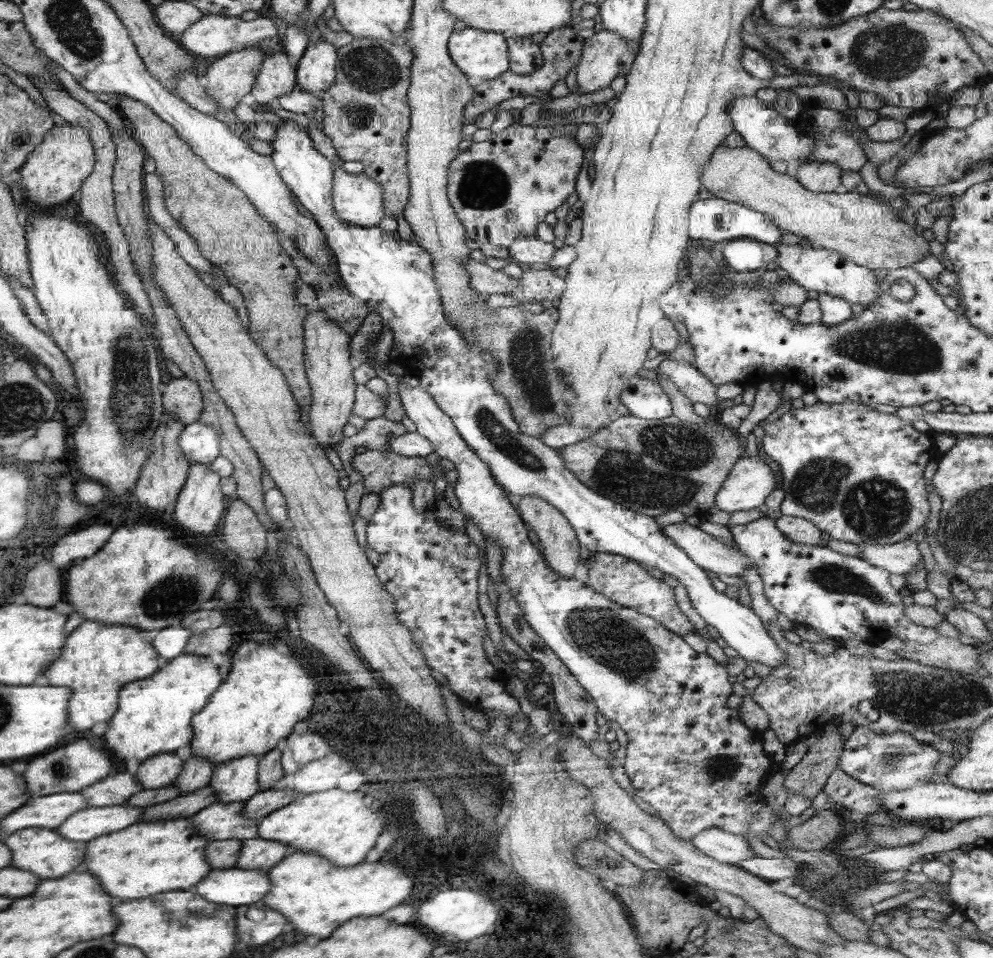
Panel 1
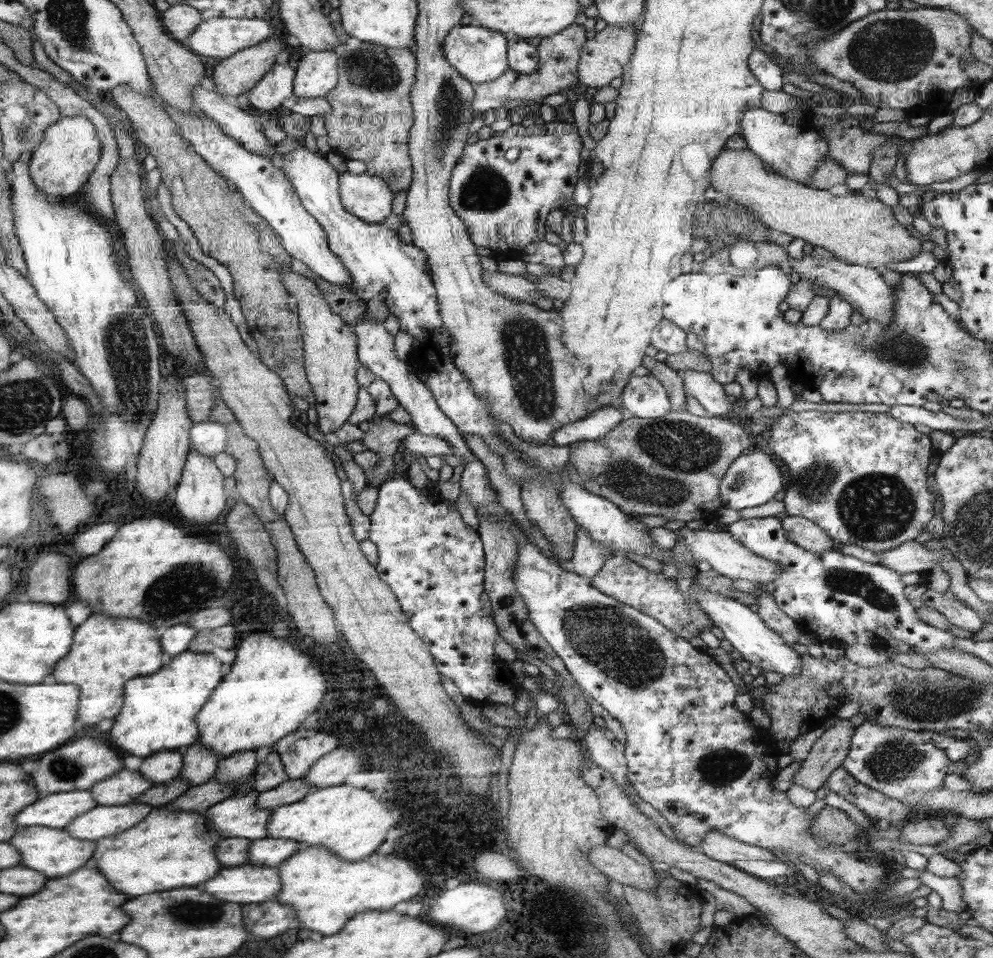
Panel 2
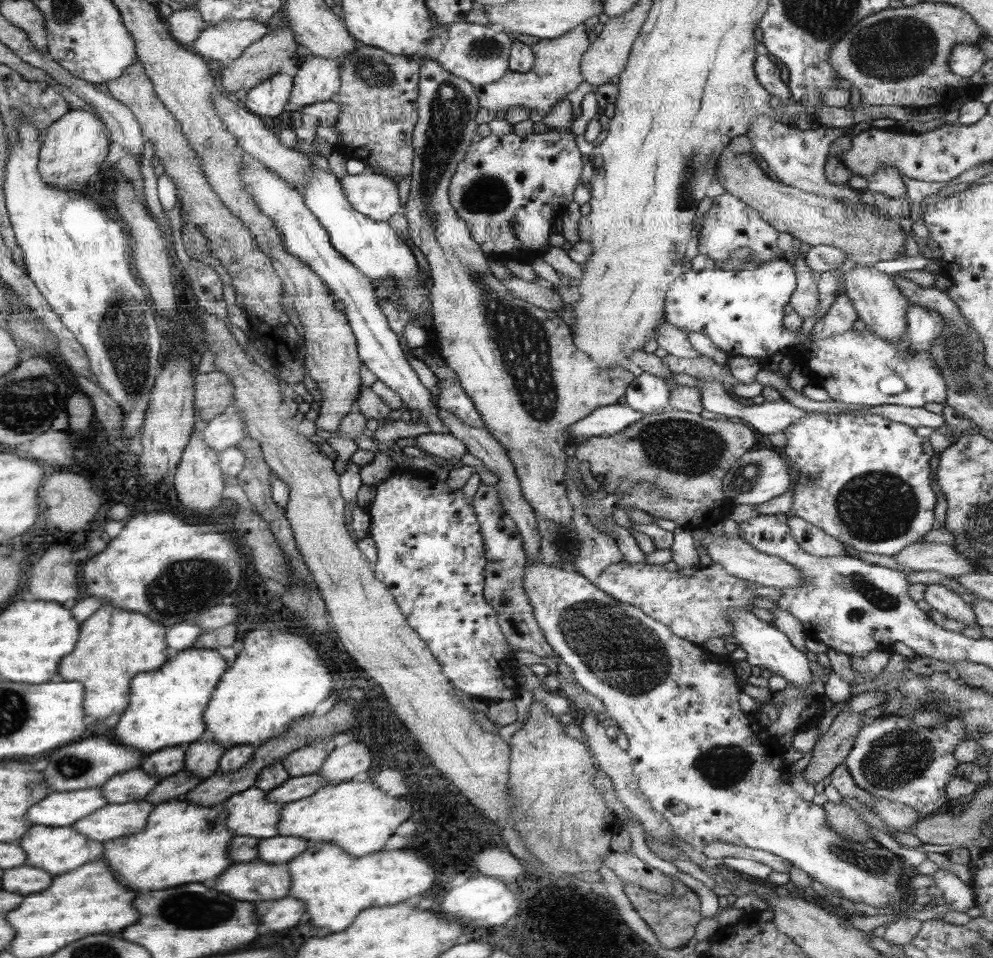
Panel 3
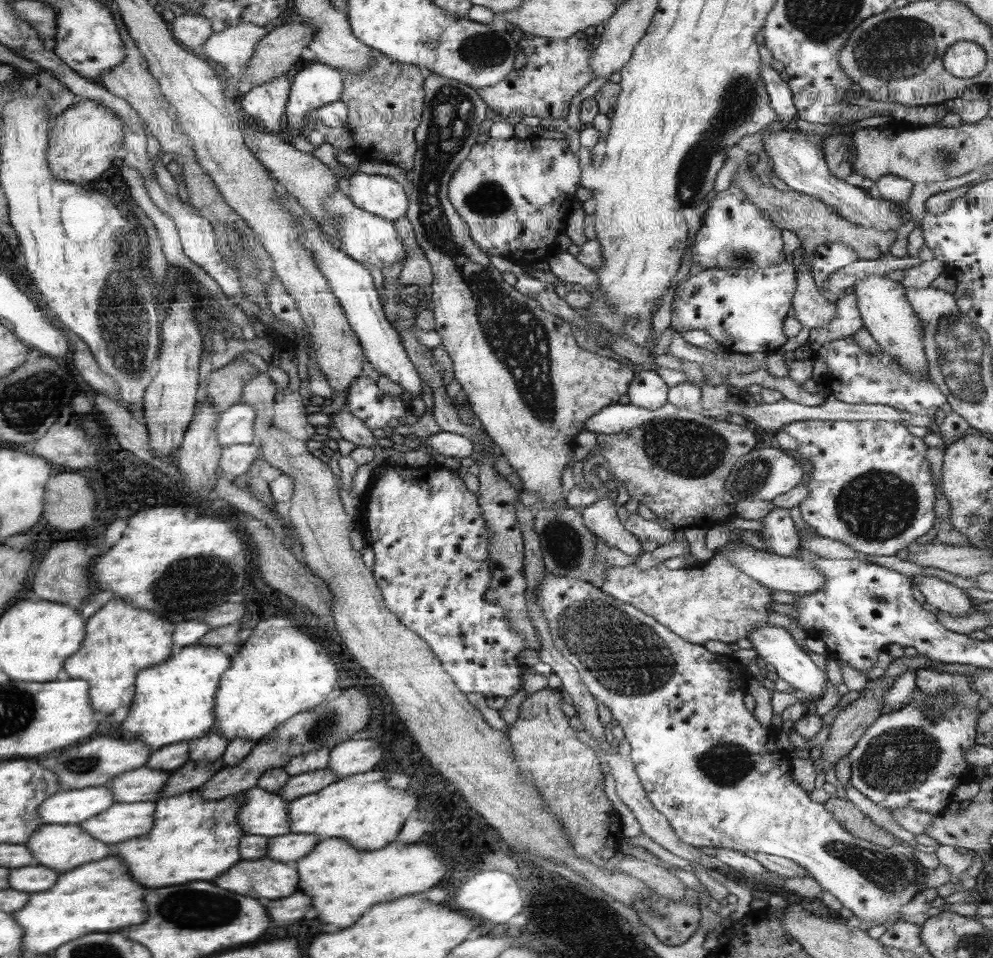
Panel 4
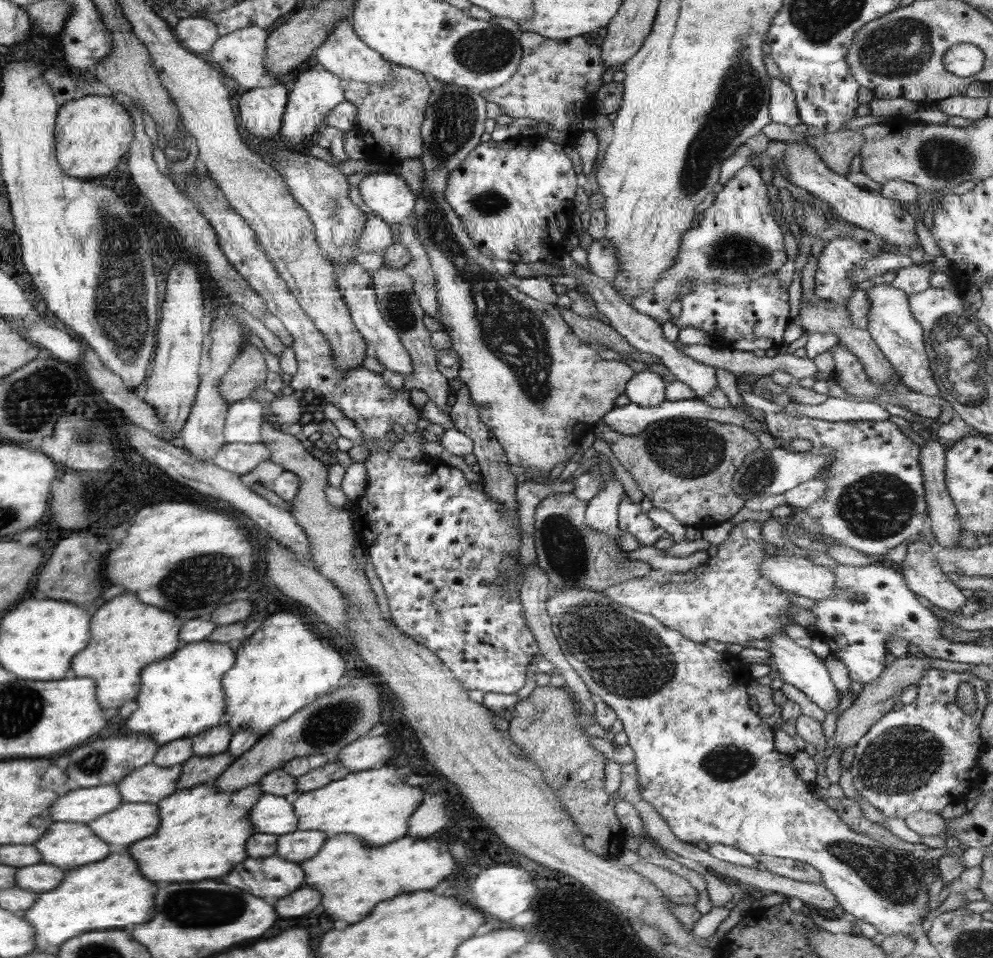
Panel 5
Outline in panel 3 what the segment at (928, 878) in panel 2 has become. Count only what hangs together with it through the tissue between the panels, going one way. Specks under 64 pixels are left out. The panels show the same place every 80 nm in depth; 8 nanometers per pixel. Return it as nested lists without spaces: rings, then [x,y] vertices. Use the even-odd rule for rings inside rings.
[[[939,868],[932,876],[935,885],[943,892],[942,898],[952,910],[967,913],[974,907],[973,888],[959,879],[954,872]]]

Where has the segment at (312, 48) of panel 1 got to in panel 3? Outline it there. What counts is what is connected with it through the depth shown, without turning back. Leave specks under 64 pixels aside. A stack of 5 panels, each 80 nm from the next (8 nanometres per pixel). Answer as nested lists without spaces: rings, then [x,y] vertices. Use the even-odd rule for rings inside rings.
[[[335,58],[302,59],[298,73],[294,77],[294,89],[291,91],[289,108],[300,110],[315,102],[333,100],[340,87],[340,67]]]

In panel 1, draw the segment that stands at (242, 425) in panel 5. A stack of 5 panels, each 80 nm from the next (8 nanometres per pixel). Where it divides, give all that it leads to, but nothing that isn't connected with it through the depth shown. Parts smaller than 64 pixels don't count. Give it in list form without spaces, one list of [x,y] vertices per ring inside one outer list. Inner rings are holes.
[[[202,422],[193,423],[179,438],[180,448],[189,462],[209,465],[220,455],[218,432]]]

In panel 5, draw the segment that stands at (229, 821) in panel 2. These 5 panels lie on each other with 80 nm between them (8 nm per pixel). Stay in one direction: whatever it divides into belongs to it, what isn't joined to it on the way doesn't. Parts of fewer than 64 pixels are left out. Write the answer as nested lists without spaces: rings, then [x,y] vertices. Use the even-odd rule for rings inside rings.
[[[264,793],[260,800],[252,807],[251,810],[252,826],[256,826],[256,833],[273,834],[277,837],[281,834],[290,834],[299,829],[298,815],[294,812],[293,803],[290,798],[284,798],[275,794]]]

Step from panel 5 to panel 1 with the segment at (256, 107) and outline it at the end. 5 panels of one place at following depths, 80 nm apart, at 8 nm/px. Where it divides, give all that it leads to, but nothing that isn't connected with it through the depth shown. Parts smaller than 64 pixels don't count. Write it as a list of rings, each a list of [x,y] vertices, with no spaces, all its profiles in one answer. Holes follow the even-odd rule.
[[[272,52],[259,70],[250,101],[268,105],[279,97],[290,94],[298,84],[297,75],[297,67],[286,52]]]

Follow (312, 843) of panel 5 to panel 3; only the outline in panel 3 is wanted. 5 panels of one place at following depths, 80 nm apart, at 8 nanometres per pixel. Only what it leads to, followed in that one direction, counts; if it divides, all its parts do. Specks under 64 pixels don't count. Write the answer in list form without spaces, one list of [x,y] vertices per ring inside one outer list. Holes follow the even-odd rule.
[[[280,834],[272,838],[259,839],[257,858],[275,865],[284,865],[300,856],[309,843],[305,838]]]

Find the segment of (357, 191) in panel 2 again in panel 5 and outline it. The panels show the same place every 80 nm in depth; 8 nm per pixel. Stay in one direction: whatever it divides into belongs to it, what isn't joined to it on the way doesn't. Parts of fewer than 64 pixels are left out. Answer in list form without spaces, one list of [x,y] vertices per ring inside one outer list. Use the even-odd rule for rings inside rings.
[[[397,168],[392,172],[365,176],[359,190],[364,202],[384,222],[401,224],[408,221],[415,210],[416,196]]]

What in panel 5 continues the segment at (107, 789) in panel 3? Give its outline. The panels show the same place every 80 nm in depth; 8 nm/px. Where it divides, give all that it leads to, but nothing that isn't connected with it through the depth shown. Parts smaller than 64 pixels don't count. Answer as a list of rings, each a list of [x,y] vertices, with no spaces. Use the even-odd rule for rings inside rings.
[[[152,762],[132,771],[128,774],[128,778],[124,778],[124,782],[120,782],[117,786],[120,792],[124,792],[123,800],[126,802],[157,804],[176,791],[180,771],[182,765],[162,768]]]

